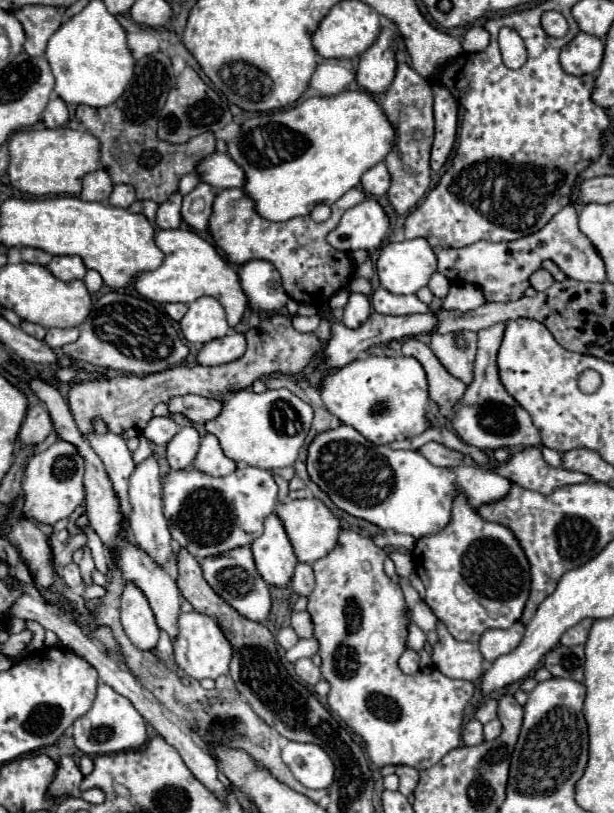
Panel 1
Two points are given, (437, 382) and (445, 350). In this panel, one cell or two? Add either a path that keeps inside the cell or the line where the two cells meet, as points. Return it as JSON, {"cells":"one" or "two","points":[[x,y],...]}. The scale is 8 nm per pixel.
{"cells":"two","points":[[427,342],[432,352],[450,371],[450,374],[467,385]]}

